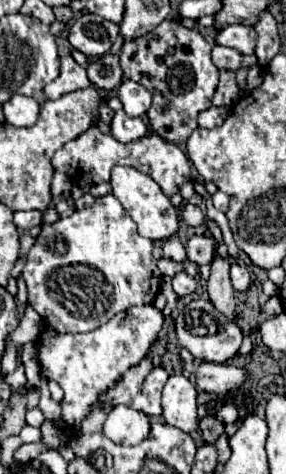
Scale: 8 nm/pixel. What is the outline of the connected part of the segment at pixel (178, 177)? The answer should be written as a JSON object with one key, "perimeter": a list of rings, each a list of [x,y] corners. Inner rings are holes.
{"perimeter":[[[92,126],[88,132],[80,134],[76,140],[64,144],[52,158],[52,166],[56,170],[64,170],[70,180],[78,182],[78,180],[86,180],[86,182],[108,182],[110,180],[110,170],[116,164],[124,164],[124,166],[134,166],[140,172],[152,176],[160,188],[164,190],[166,196],[172,196],[174,192],[180,190],[180,186],[184,182],[190,180],[190,160],[186,158],[186,154],[172,142],[162,140],[160,136],[152,134],[152,136],[144,136],[138,138],[134,142],[122,144],[118,140],[114,140],[112,136],[104,136],[98,126]]]}

